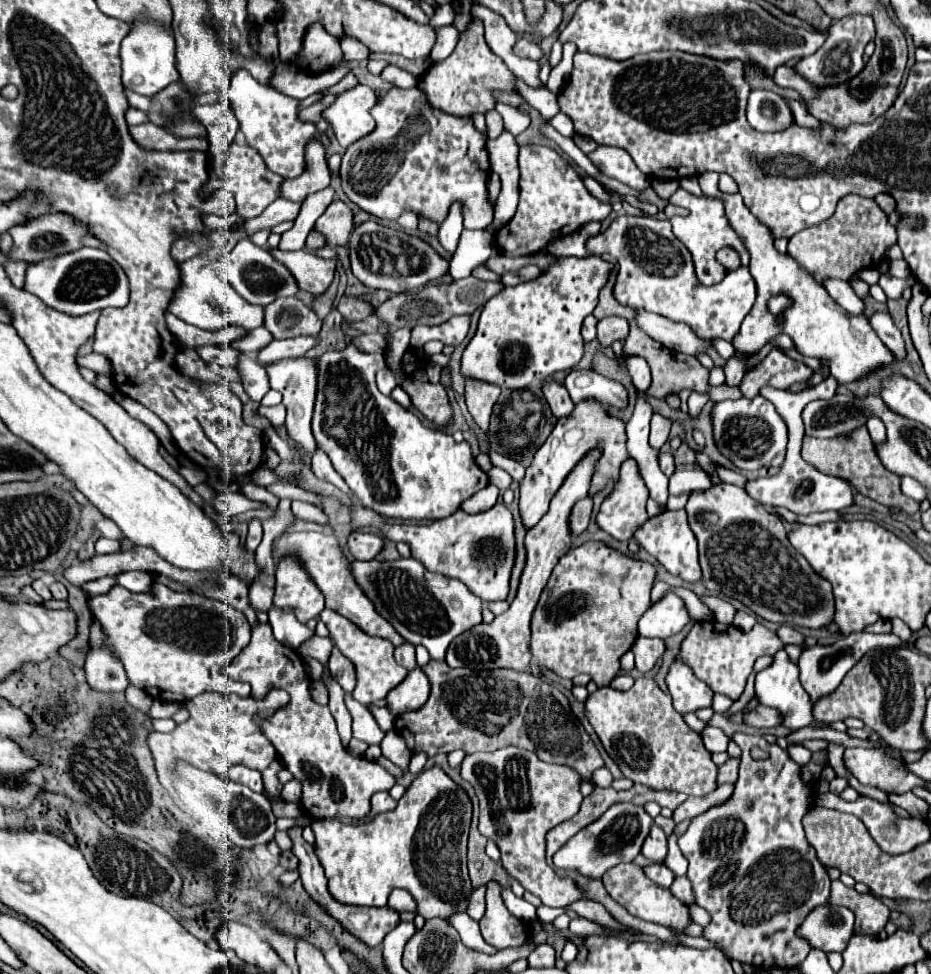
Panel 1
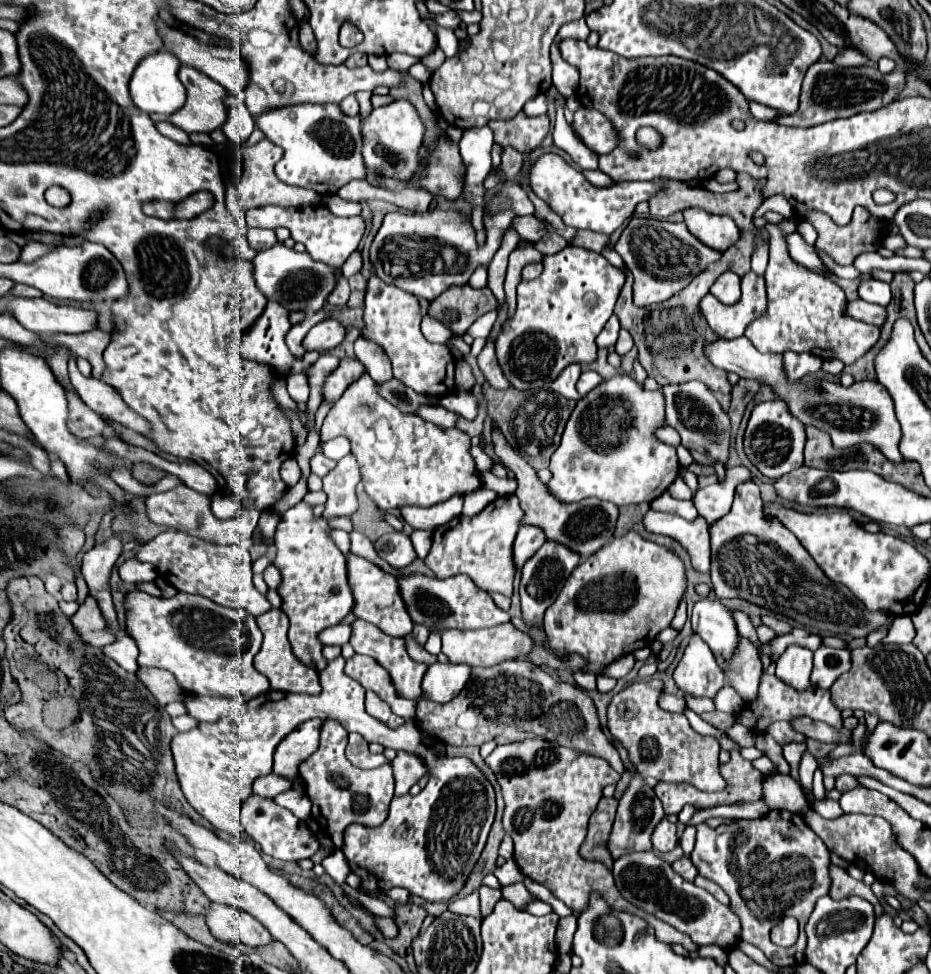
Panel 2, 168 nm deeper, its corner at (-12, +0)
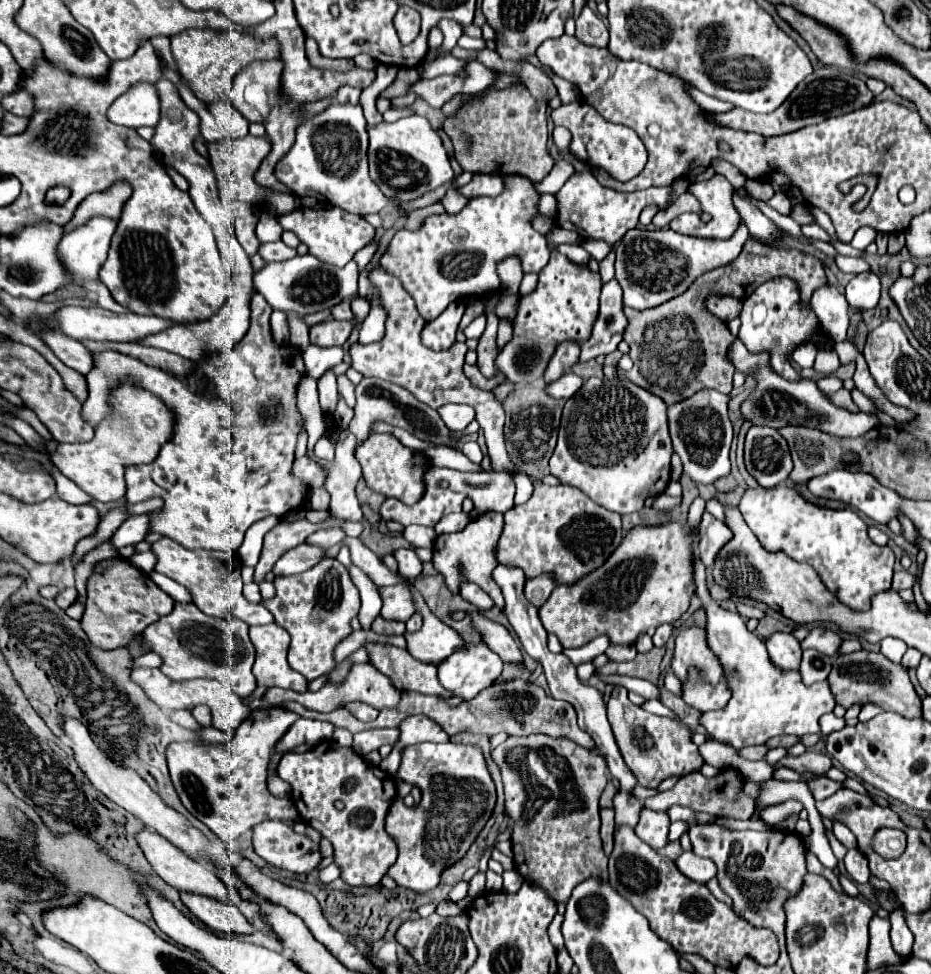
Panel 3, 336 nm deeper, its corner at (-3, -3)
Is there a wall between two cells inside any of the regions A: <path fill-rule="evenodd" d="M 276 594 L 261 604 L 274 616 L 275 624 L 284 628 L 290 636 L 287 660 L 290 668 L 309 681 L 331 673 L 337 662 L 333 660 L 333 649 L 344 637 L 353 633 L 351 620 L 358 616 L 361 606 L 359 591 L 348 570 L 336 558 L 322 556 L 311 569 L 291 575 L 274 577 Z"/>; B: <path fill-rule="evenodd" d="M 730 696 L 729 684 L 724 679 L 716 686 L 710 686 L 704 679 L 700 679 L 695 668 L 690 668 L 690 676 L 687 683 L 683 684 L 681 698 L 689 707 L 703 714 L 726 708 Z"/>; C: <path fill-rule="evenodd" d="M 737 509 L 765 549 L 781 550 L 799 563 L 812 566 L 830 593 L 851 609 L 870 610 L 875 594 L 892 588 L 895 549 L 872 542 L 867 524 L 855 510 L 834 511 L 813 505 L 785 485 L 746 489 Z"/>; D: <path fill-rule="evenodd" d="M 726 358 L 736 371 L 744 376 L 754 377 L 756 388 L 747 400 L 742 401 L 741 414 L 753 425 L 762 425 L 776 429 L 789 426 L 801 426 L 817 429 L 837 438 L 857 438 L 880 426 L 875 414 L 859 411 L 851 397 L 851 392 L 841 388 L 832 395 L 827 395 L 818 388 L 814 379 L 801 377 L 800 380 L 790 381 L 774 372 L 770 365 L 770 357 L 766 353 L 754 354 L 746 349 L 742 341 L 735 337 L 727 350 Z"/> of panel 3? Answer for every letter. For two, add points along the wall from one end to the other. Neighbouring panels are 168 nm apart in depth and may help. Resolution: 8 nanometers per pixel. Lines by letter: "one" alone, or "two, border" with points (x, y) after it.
A: one
B: one
C: one
D: two, border (829, 395), (828, 397), (835, 405), (852, 411), (858, 410)

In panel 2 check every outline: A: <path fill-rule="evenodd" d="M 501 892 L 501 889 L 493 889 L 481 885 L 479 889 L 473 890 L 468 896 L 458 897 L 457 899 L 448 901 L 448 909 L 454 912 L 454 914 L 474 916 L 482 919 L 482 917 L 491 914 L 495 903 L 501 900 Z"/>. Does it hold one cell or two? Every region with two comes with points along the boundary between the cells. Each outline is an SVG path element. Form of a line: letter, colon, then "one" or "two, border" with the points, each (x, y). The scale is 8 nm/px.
A: two, border (478, 889), (479, 910), (482, 916)

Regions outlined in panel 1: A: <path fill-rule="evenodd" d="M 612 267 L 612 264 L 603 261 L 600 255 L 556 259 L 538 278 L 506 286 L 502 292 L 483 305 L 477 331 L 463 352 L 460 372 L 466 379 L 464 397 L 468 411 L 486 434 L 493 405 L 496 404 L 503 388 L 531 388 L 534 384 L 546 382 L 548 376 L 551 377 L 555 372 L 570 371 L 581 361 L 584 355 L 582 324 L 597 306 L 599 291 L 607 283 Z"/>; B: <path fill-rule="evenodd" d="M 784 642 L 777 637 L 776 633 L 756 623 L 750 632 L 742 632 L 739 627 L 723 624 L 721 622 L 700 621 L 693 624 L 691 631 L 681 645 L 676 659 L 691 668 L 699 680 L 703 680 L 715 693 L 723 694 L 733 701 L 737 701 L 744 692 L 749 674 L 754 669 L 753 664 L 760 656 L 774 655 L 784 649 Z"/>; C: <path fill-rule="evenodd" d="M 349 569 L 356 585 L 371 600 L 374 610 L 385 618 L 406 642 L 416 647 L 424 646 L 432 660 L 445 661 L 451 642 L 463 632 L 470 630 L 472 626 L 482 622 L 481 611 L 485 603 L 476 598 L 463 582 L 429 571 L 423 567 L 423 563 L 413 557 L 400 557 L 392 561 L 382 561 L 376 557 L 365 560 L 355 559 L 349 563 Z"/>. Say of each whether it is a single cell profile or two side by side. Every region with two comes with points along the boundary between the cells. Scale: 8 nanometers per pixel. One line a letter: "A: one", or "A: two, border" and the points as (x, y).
A: two, border (466, 379), (488, 381), (502, 388)
B: one
C: one

